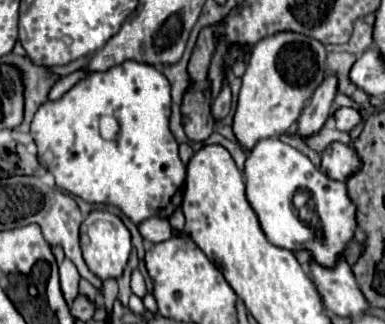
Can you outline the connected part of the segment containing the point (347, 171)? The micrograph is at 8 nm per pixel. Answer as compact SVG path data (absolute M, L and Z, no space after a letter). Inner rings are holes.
M334 142L322 154L322 170L332 180L344 182L348 180L348 176L352 176L352 172L358 172L358 168L360 168L360 160L352 146Z

